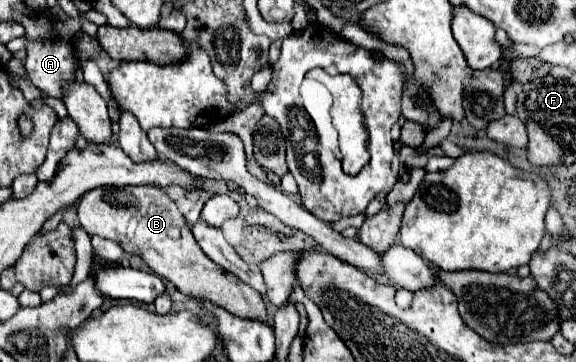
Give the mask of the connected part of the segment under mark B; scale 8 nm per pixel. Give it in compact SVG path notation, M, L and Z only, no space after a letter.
M150 185L96 187L80 197L78 217L80 225L90 235L120 243L126 253L140 257L156 275L174 283L180 293L196 299L210 299L240 317L268 321L262 297L246 283L236 281L232 273L224 273L220 265L200 253L200 247L196 245L196 239L192 237L184 215L178 211L176 203L164 193L164 189Z

